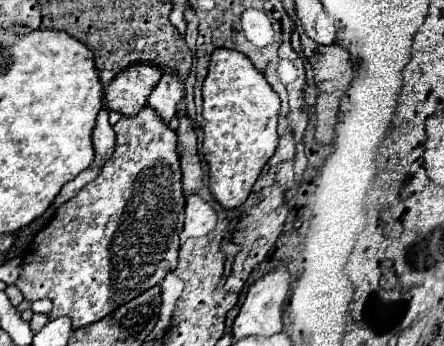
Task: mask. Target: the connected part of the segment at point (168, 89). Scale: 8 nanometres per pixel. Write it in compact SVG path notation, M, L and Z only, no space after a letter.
M163 70L159 84L149 96L149 104L165 122L169 122L175 116L177 104L181 102L183 96L185 96L183 78L179 80L179 74L175 74L175 70Z

